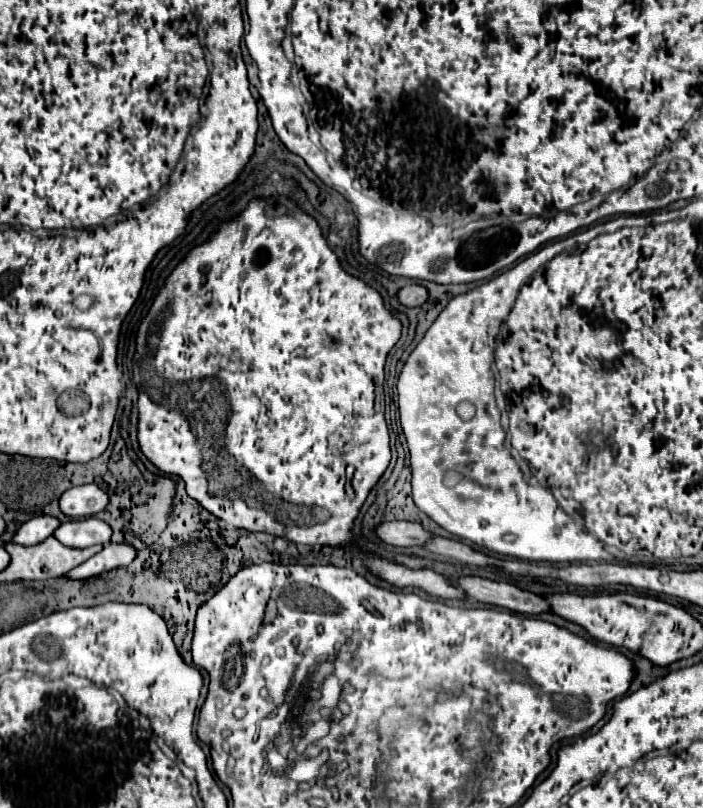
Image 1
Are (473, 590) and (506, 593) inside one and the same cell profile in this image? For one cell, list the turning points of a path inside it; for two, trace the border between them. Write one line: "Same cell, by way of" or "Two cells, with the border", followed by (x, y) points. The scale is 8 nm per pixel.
Same cell, by way of (489, 593)

